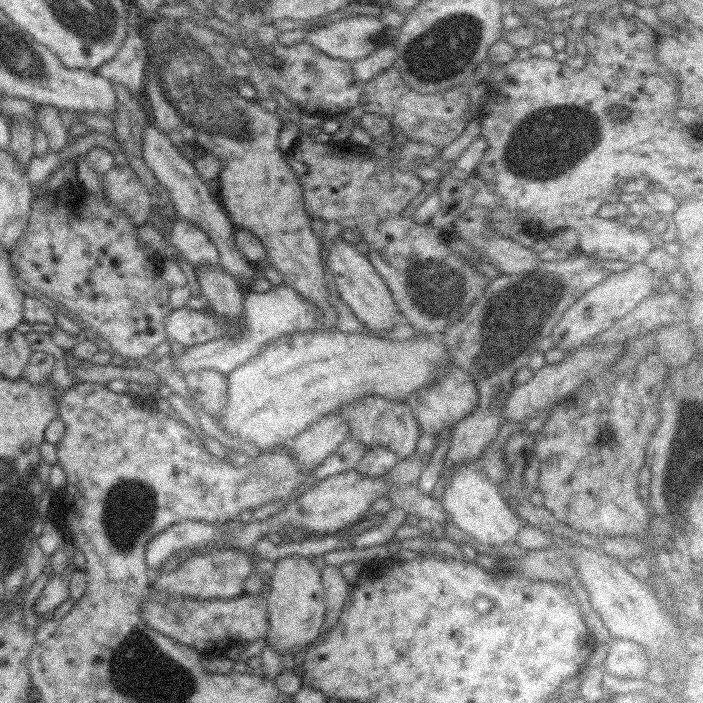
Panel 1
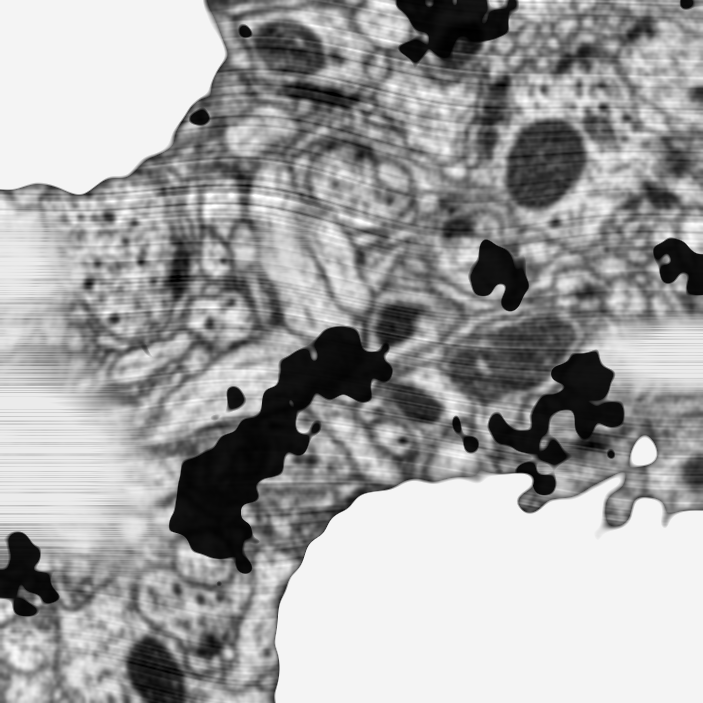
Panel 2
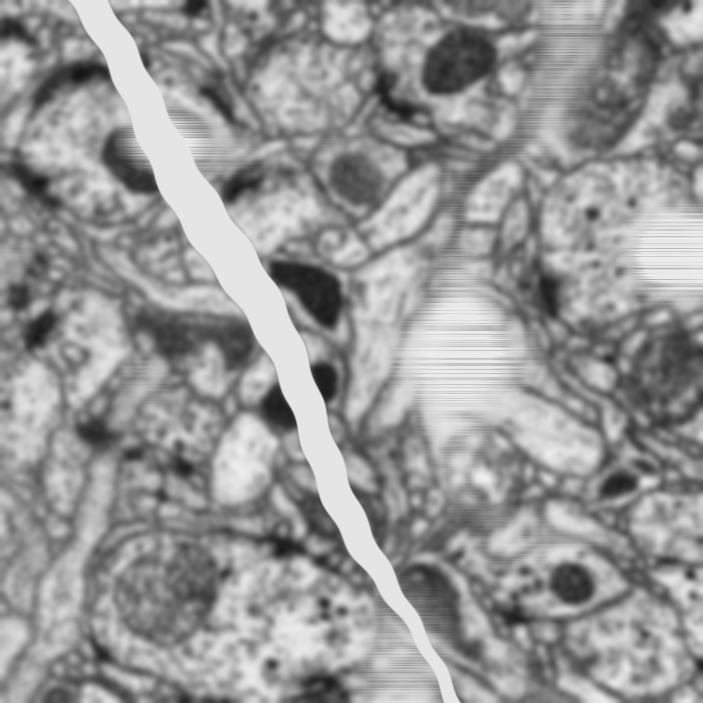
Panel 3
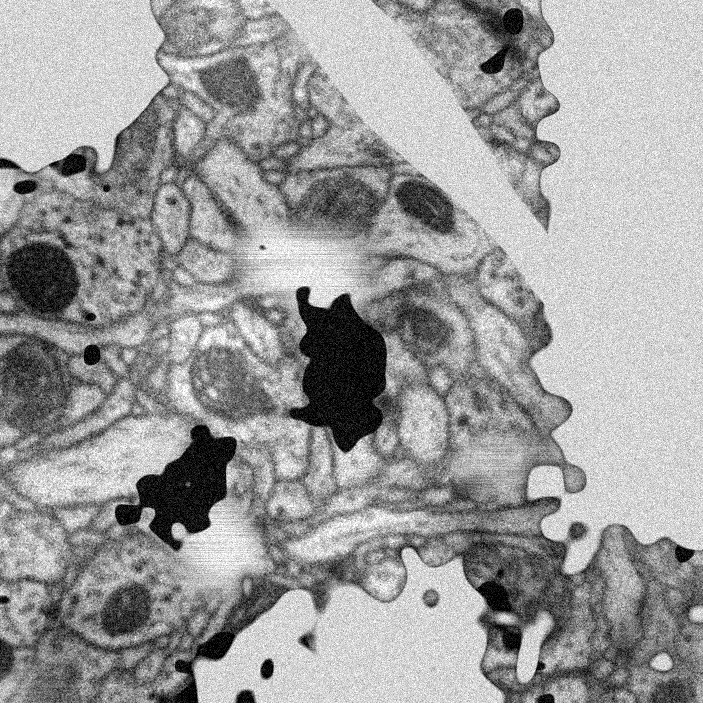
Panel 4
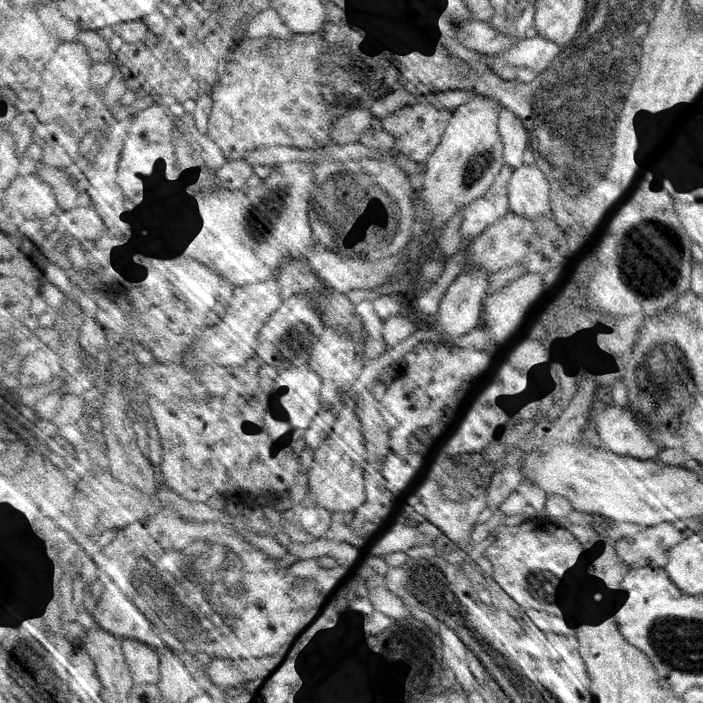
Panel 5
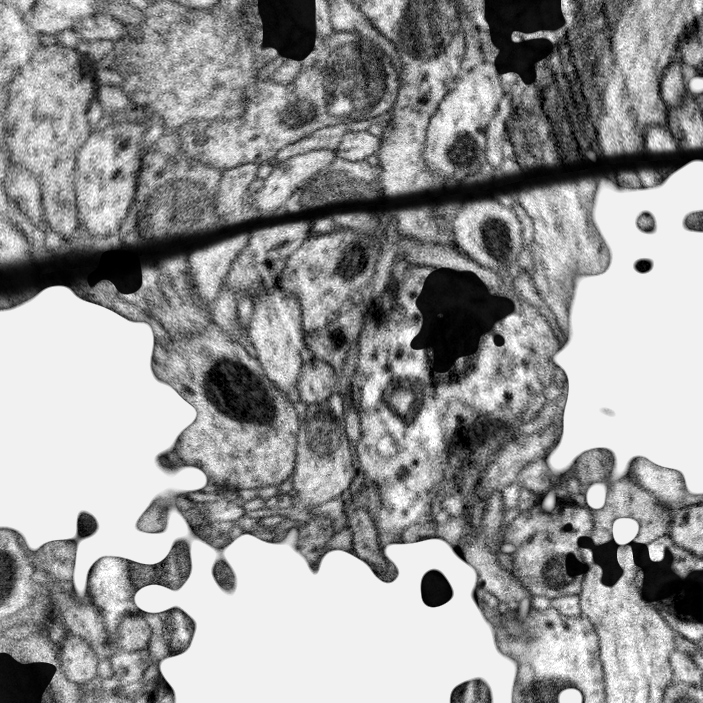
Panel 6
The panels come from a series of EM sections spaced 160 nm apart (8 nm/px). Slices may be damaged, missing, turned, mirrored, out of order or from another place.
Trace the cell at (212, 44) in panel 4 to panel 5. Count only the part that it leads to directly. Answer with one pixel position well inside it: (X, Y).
(513, 1)

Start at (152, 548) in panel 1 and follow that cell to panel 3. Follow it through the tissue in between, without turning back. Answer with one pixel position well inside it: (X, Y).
(630, 471)

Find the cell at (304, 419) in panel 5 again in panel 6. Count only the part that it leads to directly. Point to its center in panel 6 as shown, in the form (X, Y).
(277, 333)

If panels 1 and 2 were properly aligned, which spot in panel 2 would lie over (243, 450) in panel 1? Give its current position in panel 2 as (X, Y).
(220, 424)

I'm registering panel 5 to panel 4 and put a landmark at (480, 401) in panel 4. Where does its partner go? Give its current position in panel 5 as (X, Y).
(224, 405)

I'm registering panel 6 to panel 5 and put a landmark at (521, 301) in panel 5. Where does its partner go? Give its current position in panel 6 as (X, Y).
(488, 227)

